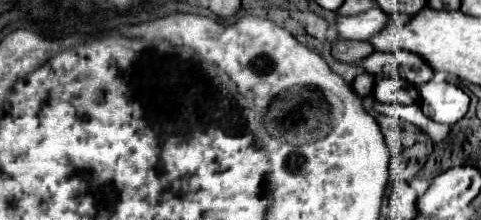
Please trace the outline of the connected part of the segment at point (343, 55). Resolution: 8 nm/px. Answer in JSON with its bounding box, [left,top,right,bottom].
[332,41,374,63]

